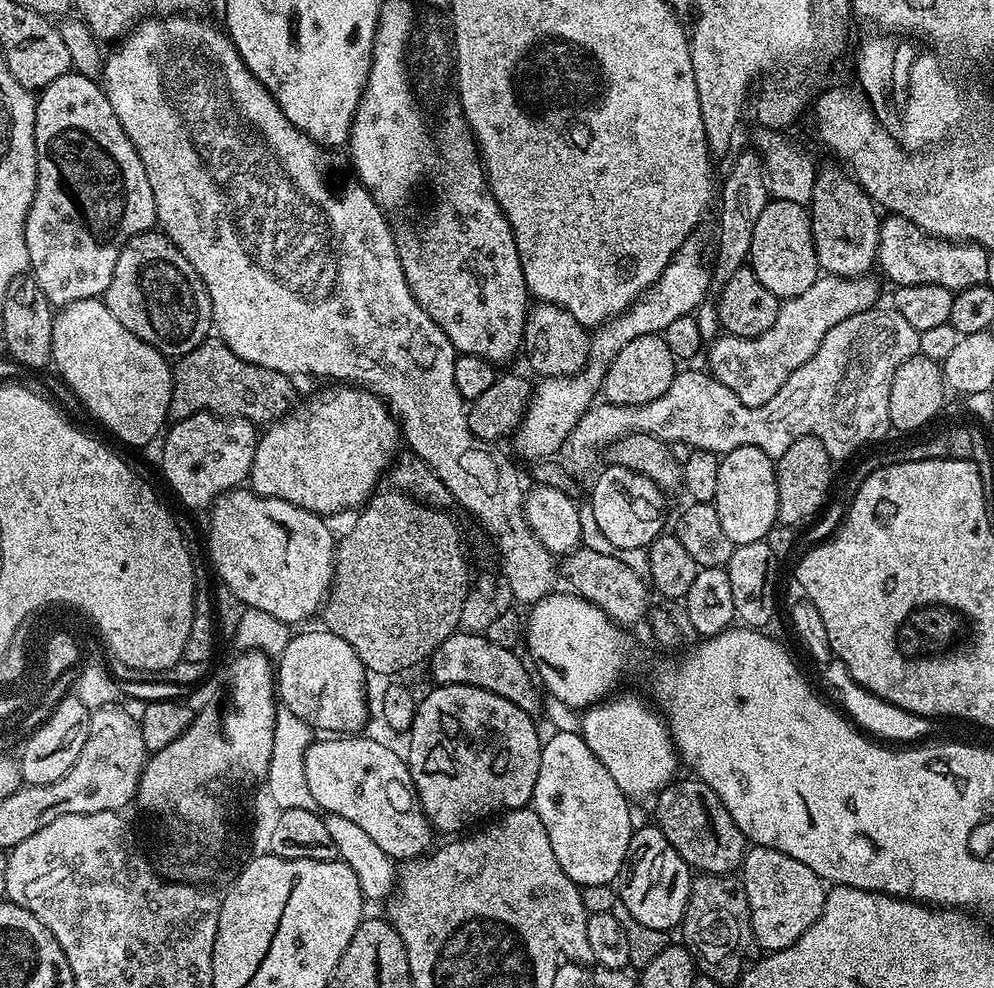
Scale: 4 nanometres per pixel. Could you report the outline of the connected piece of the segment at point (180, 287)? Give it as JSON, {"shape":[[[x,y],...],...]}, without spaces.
{"shape":[[[159,230],[143,232],[126,246],[118,254],[118,262],[114,274],[110,278],[108,289],[103,297],[104,305],[130,330],[130,334],[138,334],[142,342],[154,346],[163,356],[179,358],[186,355],[194,346],[198,346],[203,340],[209,339],[212,327],[212,307],[210,306],[210,294],[206,294],[206,286],[202,278],[198,278],[198,270],[186,262],[186,258],[170,242],[168,237]]]}

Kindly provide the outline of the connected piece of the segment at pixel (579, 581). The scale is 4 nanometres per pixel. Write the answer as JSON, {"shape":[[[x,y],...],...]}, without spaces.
{"shape":[[[579,547],[565,555],[560,562],[560,574],[568,580],[567,584],[577,595],[587,598],[599,606],[613,621],[623,627],[640,623],[650,610],[648,604],[649,585],[645,577],[634,573],[634,570],[622,562],[615,553],[596,551],[593,548]]]}

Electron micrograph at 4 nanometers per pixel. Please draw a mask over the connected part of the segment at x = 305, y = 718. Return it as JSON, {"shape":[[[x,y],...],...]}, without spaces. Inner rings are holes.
{"shape":[[[304,632],[293,635],[286,646],[286,650],[278,657],[276,669],[276,690],[278,700],[283,707],[290,710],[290,714],[298,714],[302,722],[306,722],[313,730],[324,734],[356,734],[368,720],[368,692],[364,689],[366,669],[363,662],[354,654],[354,646],[333,632]]]}

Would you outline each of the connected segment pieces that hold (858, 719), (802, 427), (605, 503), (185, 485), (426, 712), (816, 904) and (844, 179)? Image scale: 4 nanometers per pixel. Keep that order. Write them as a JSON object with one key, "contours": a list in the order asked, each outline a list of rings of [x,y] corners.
{"contours":[[[[832,659],[824,667],[824,686],[829,699],[845,712],[845,715],[867,735],[890,744],[914,744],[927,739],[935,724],[929,717],[916,715],[912,711],[902,710],[893,703],[886,702],[877,695],[870,694],[860,684],[854,682],[846,664]]],[[[877,306],[866,310],[862,314],[854,314],[846,318],[846,322],[838,322],[834,330],[822,338],[822,346],[814,350],[814,354],[762,406],[746,406],[720,380],[713,378],[707,371],[684,372],[677,371],[674,382],[670,382],[670,390],[662,394],[662,398],[654,398],[654,402],[646,402],[639,406],[622,406],[621,404],[609,405],[604,402],[593,403],[586,414],[574,426],[574,430],[568,436],[566,453],[568,452],[567,463],[592,464],[600,451],[611,449],[617,440],[623,436],[629,436],[635,432],[649,432],[652,436],[658,436],[662,440],[675,442],[677,445],[688,444],[689,449],[701,448],[723,454],[730,450],[738,450],[738,446],[758,446],[770,457],[778,457],[786,454],[790,446],[803,436],[813,436],[826,446],[826,450],[832,455],[833,461],[840,462],[851,454],[855,448],[868,444],[871,440],[880,440],[887,432],[890,432],[889,420],[889,396],[891,382],[894,380],[894,370],[902,366],[912,356],[917,355],[920,350],[920,333],[898,314],[891,306]]],[[[617,464],[605,469],[592,488],[592,500],[590,500],[594,519],[598,522],[598,530],[606,534],[606,539],[610,541],[613,549],[647,548],[665,531],[664,511],[668,508],[669,497],[655,481],[634,470]]],[[[199,412],[185,420],[175,421],[167,429],[163,437],[164,449],[160,452],[160,468],[164,471],[173,494],[186,507],[207,509],[223,492],[241,487],[251,477],[257,439],[258,428],[251,420],[243,420],[241,416],[225,418],[214,416],[211,412]]],[[[441,684],[433,687],[433,689],[433,692],[430,693],[425,700],[421,699],[419,703],[417,703],[416,716],[413,718],[413,724],[406,736],[406,738],[408,738],[408,752],[406,751],[408,769],[412,775],[412,781],[416,787],[416,793],[420,799],[422,810],[428,815],[429,824],[432,825],[437,833],[452,832],[448,834],[460,834],[469,826],[472,826],[467,826],[467,824],[472,824],[475,820],[482,819],[483,816],[492,818],[497,814],[503,813],[505,810],[525,807],[525,805],[531,801],[532,795],[534,794],[534,782],[538,782],[538,762],[540,761],[542,735],[540,736],[539,730],[536,729],[535,722],[532,721],[535,719],[533,719],[529,713],[522,711],[514,702],[510,702],[490,690],[482,690],[478,686]]],[[[752,846],[745,851],[742,879],[750,906],[750,922],[756,943],[765,953],[777,952],[802,938],[822,914],[826,895],[825,881],[810,866],[782,854],[782,850]]],[[[843,167],[823,168],[816,173],[810,215],[812,217],[812,237],[816,247],[816,257],[821,269],[829,276],[866,276],[877,263],[878,238],[880,237],[881,213],[876,213],[876,204],[867,196],[865,185]]]]}

